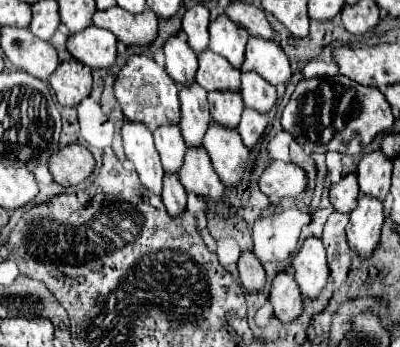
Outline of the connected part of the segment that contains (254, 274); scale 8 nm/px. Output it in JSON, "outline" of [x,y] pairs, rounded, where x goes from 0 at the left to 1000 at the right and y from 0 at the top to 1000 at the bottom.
{"outline":[[[605,723],[600,746],[595,746],[595,787],[605,804],[605,821],[625,839],[650,839],[665,804],[660,769],[655,758],[640,746],[640,735],[630,723]]]}

